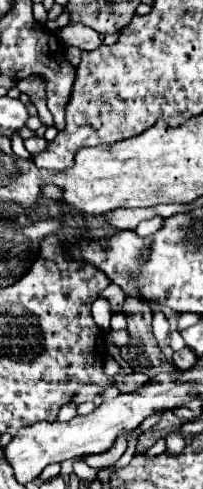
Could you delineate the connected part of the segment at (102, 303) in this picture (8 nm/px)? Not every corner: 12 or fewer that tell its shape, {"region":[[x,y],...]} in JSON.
{"region":[[96,298],[92,316],[106,332],[112,318],[110,300]]}

